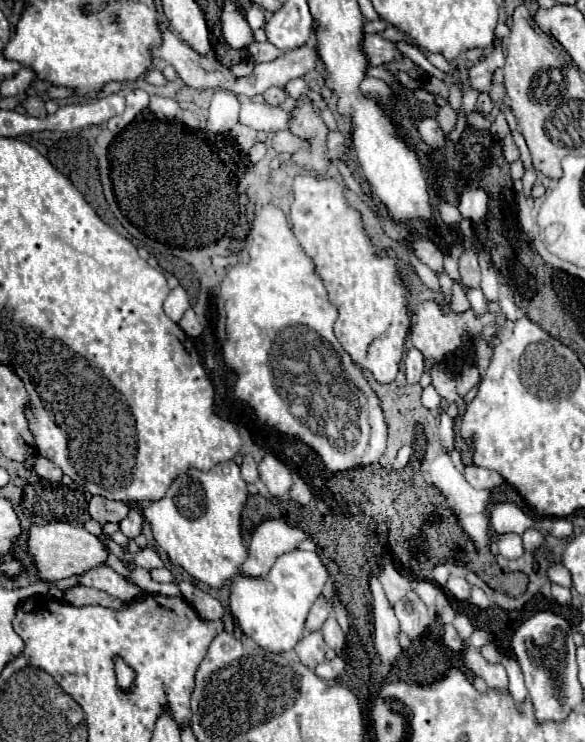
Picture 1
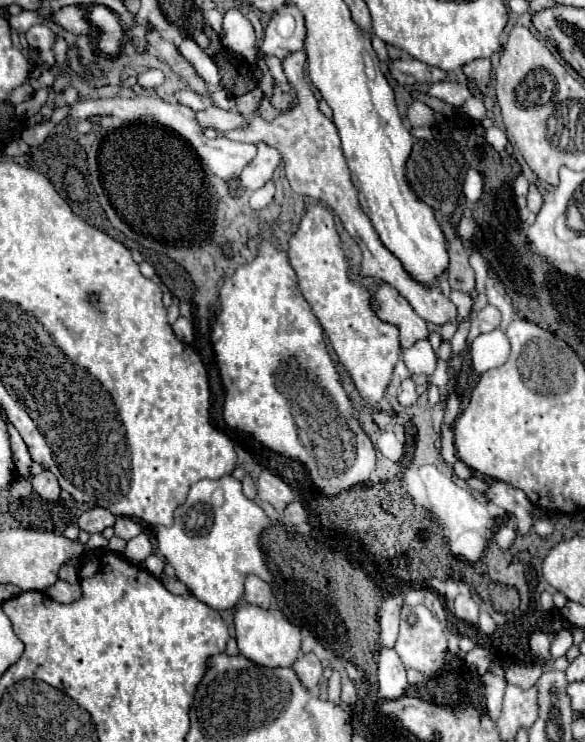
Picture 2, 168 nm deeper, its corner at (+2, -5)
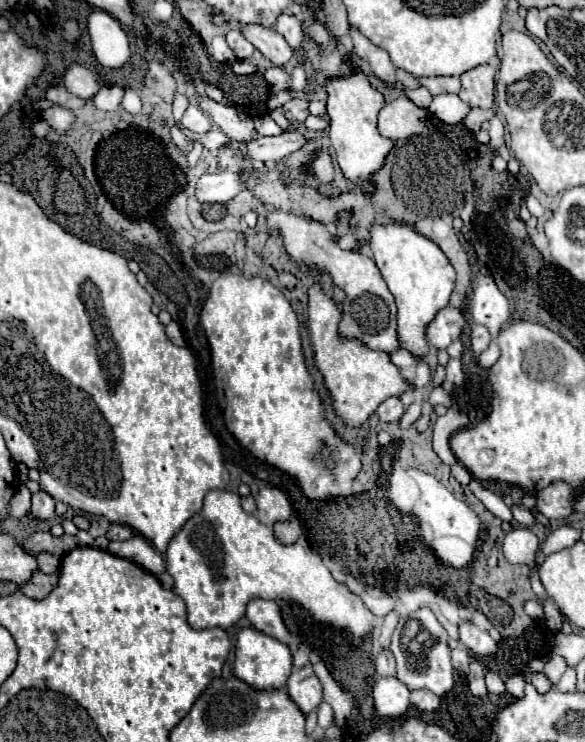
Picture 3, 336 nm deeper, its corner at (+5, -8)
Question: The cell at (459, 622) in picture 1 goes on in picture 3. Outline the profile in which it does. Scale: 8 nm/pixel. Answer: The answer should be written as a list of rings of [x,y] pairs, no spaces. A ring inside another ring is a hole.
[[[454,648],[452,650],[452,664],[461,675],[466,675],[469,671],[470,656],[464,648]]]

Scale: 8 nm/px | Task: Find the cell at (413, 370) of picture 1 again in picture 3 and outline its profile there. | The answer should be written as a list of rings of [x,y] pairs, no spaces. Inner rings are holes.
[[[392,396],[388,400],[384,400],[378,410],[376,410],[376,416],[382,420],[382,422],[398,422],[404,414],[404,404],[400,400],[400,396]]]

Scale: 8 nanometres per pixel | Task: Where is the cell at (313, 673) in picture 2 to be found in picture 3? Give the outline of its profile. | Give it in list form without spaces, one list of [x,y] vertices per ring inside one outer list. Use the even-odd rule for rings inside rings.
[[[310,664],[302,666],[302,668],[296,668],[290,674],[286,690],[288,690],[288,696],[300,706],[300,710],[304,714],[318,708],[318,704],[322,700],[322,686],[320,686],[320,682],[318,682]]]

